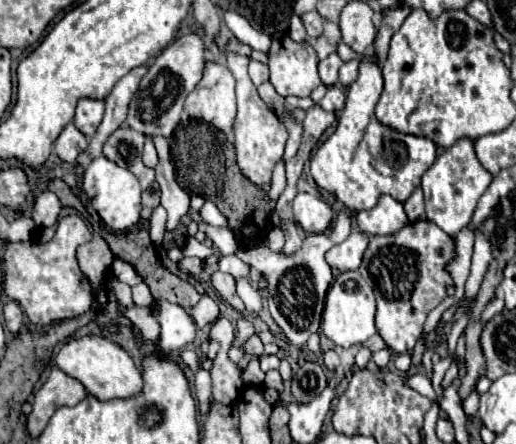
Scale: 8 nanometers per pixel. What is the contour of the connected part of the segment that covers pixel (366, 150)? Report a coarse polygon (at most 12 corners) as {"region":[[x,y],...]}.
{"region":[[363,59],[311,175],[351,211],[407,201],[433,141],[375,119],[383,77]]}

